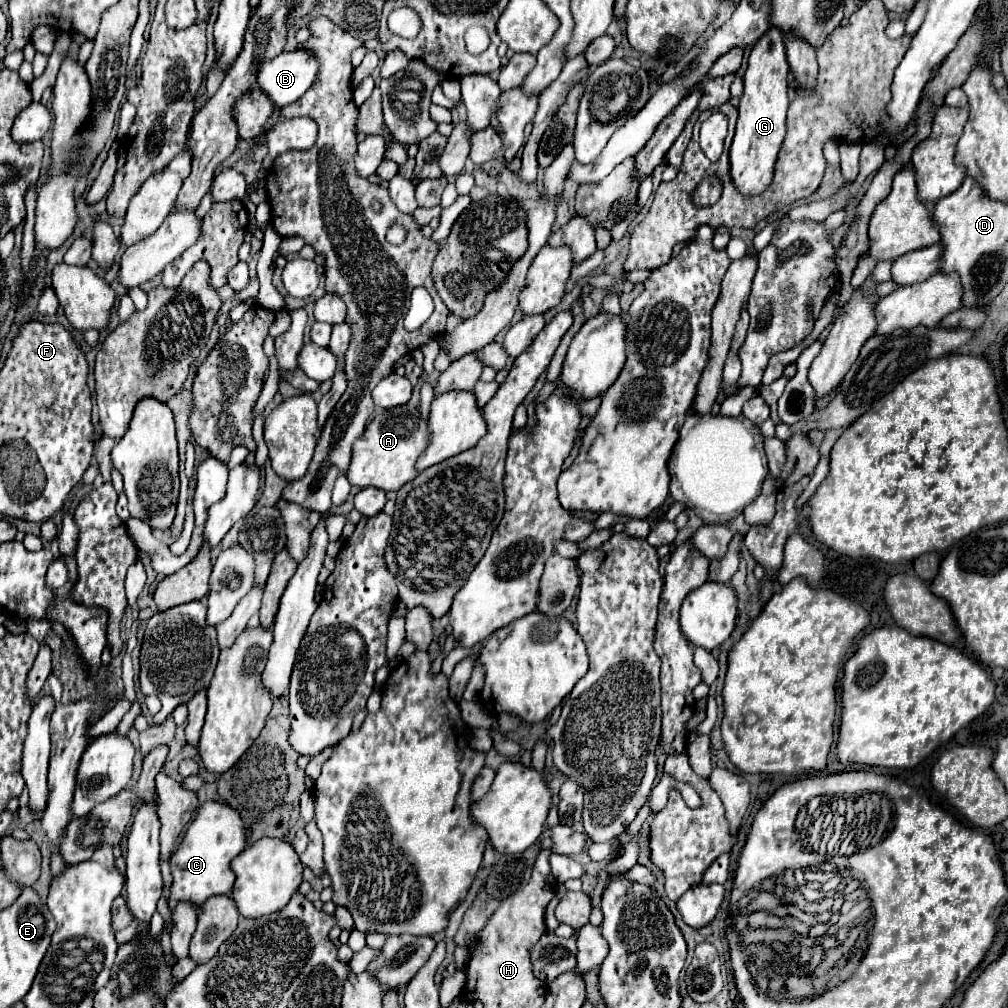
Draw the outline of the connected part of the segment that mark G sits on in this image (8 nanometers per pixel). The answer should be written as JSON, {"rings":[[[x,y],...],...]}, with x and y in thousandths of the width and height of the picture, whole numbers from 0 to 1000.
{"rings":[[[765,29],[749,43],[743,55],[743,66],[737,76],[739,92],[733,102],[731,130],[723,148],[725,178],[737,193],[755,193],[767,180],[767,166],[779,138],[779,116],[783,106],[781,72],[783,63],[779,57],[777,35],[771,29]]]}

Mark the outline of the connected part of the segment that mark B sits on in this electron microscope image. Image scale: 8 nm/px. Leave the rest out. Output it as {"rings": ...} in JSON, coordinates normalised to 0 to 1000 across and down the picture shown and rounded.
{"rings":[[[287,51],[261,63],[255,72],[257,88],[273,106],[295,100],[314,76],[314,59],[307,51]]]}

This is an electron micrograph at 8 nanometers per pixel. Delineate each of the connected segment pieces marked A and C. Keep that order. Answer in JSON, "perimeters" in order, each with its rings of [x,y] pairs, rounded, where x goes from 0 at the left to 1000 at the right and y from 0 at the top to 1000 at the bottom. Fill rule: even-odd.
{"perimeters":[[[[404,400],[380,408],[380,412],[376,410],[366,418],[358,436],[350,439],[350,451],[342,473],[354,485],[374,483],[380,487],[396,487],[402,479],[414,473],[412,459],[416,451],[422,447],[424,439],[426,439],[424,418],[418,416],[414,402]]],[[[203,795],[195,805],[193,814],[188,818],[180,838],[170,848],[172,876],[170,876],[168,900],[174,902],[176,896],[180,894],[199,900],[211,888],[229,886],[233,868],[227,856],[241,842],[243,842],[243,820],[239,820],[239,813],[235,813],[235,805],[223,801],[223,797],[217,795]]]]}

